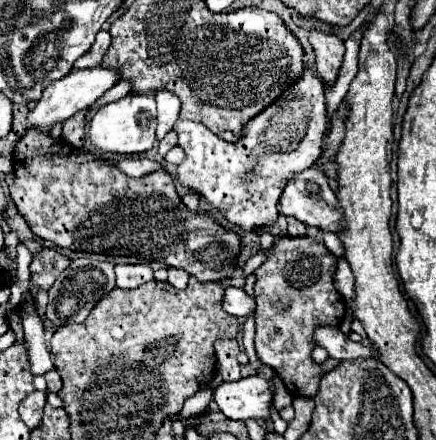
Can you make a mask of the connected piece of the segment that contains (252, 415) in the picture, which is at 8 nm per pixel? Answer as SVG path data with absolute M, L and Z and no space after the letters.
M262 367L252 377L242 377L238 381L224 381L214 391L212 397L220 411L228 419L246 421L246 419L268 419L268 405L270 405L270 391L268 379L272 379L274 369Z

